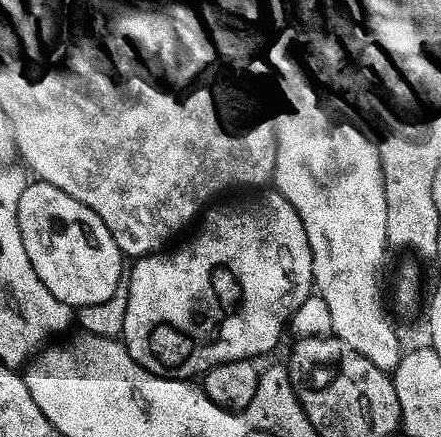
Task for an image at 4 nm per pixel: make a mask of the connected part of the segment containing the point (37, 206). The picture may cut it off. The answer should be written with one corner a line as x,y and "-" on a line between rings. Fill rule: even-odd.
31,181
21,193
17,221
25,253
29,253
29,261
33,261
45,289
57,301
65,301
72,309
109,301
121,280
125,256
93,209
69,197
57,185

